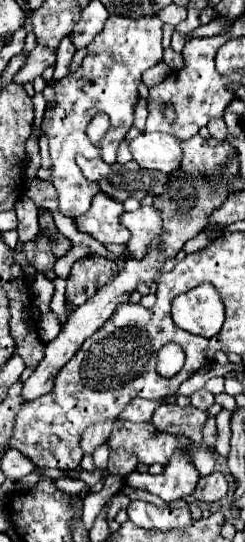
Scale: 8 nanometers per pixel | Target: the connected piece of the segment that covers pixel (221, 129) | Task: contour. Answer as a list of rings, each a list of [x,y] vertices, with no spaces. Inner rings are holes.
[[[223,119],[209,121],[209,123],[207,123],[207,129],[209,129],[211,137],[213,137],[213,139],[217,139],[219,143],[227,139],[227,125],[225,125],[225,121],[223,121]]]

